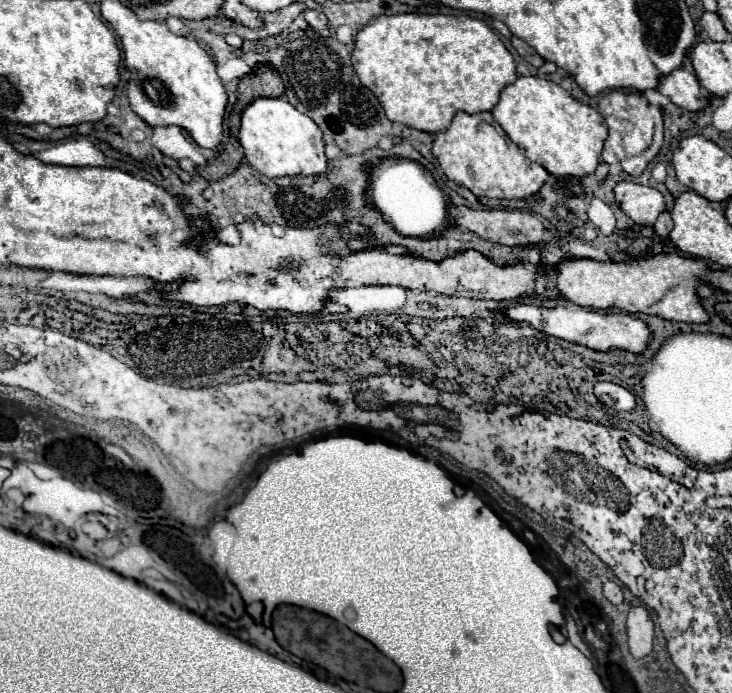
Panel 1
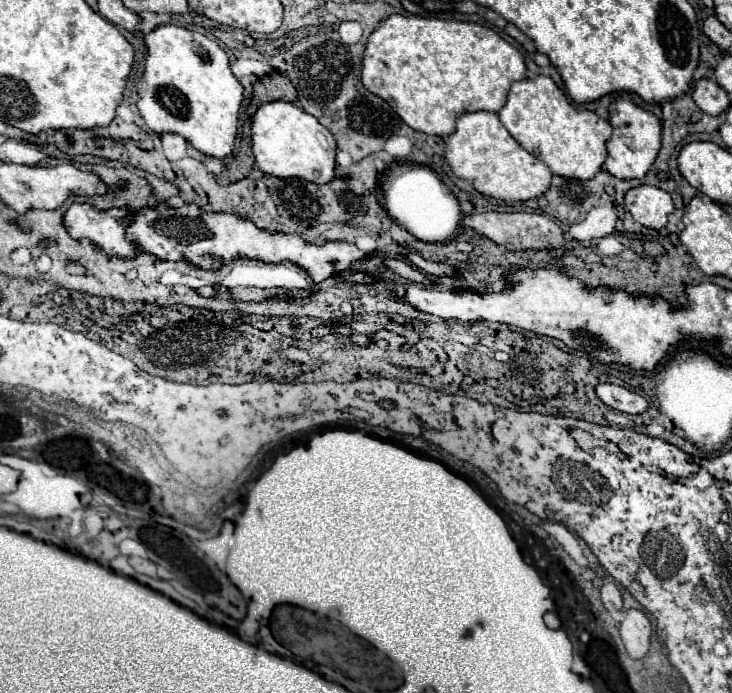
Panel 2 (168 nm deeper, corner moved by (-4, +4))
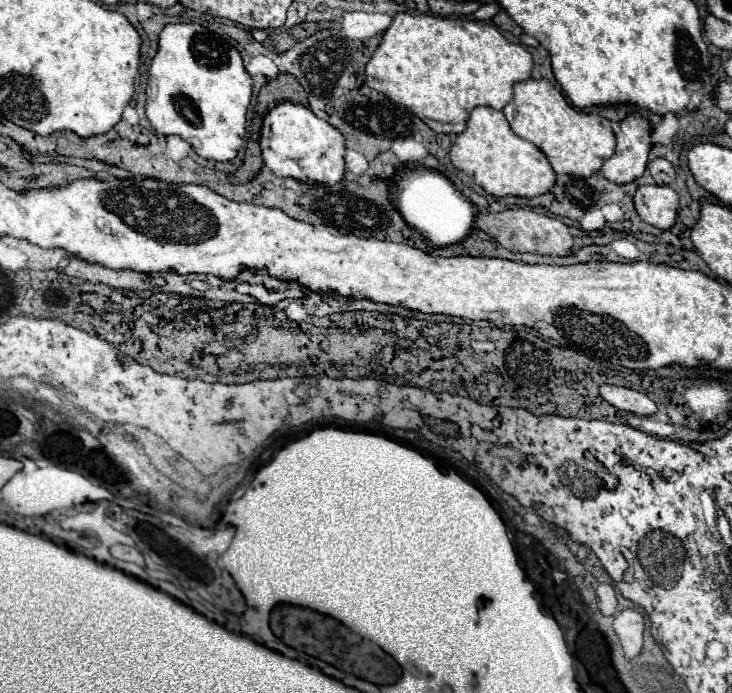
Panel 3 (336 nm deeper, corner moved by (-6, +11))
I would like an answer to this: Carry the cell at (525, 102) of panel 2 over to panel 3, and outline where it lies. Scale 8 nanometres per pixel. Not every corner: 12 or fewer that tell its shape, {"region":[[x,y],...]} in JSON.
{"region":[[547,79],[503,113],[555,173],[587,179],[615,153],[611,121]]}

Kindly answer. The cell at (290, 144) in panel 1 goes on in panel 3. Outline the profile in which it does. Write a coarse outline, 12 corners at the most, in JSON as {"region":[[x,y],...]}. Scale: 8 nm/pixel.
{"region":[[285,101],[261,129],[277,177],[335,185],[345,137]]}

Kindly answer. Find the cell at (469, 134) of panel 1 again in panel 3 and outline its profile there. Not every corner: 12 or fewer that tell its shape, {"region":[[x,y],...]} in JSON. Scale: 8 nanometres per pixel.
{"region":[[475,107],[451,163],[493,197],[547,193],[555,171],[505,115]]}

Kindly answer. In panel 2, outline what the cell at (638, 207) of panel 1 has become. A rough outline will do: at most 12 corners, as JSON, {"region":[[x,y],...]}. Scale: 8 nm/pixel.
{"region":[[647,184],[627,190],[625,208],[653,230],[675,210],[669,192]]}

